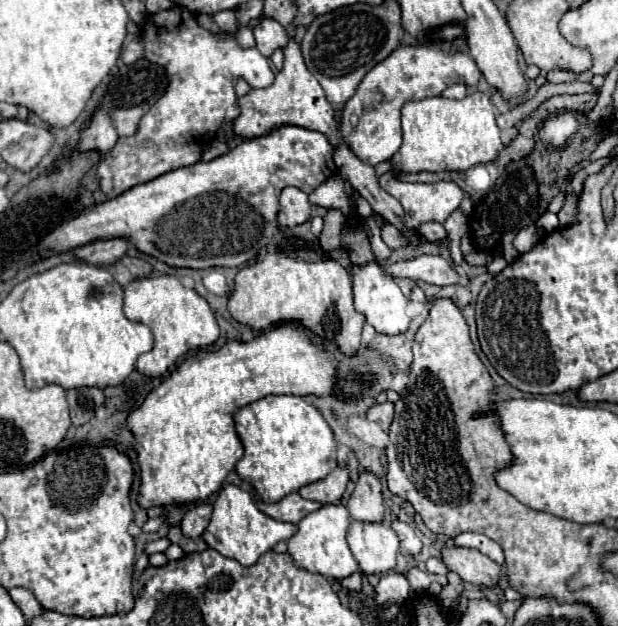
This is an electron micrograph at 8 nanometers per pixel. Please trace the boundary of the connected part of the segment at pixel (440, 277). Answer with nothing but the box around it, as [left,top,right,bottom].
[385,256,463,286]

